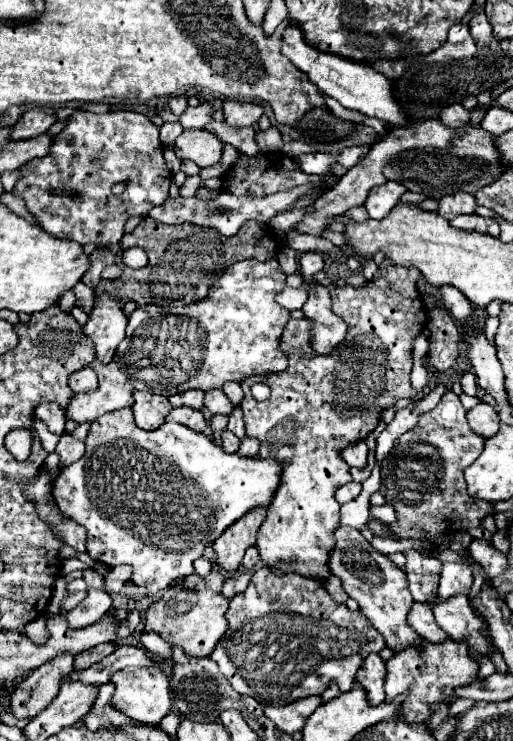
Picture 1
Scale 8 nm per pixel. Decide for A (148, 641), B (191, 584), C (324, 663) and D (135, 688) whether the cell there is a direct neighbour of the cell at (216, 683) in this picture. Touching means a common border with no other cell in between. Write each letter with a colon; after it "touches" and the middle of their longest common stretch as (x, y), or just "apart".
A: touches (171, 653)
B: touches (189, 654)
C: touches (231, 684)
D: touches (171, 691)

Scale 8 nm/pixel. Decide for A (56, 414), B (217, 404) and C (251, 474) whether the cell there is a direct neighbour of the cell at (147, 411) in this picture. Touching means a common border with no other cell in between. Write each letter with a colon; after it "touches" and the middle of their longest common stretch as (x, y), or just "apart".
A: apart
B: apart
C: touches (142, 427)

